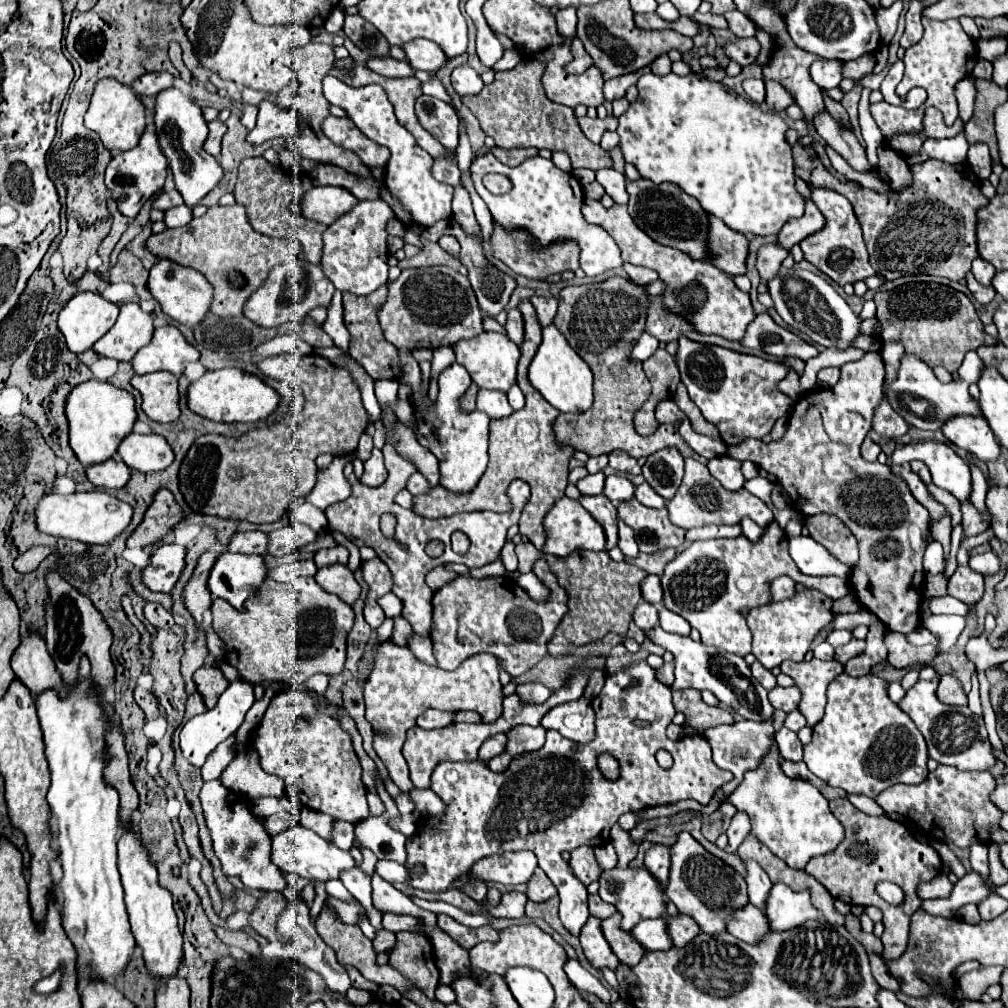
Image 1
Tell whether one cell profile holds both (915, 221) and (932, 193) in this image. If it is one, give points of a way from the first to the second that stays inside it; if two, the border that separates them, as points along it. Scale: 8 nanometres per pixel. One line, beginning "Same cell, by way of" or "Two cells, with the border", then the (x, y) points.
Same cell, by way of (920, 207)

